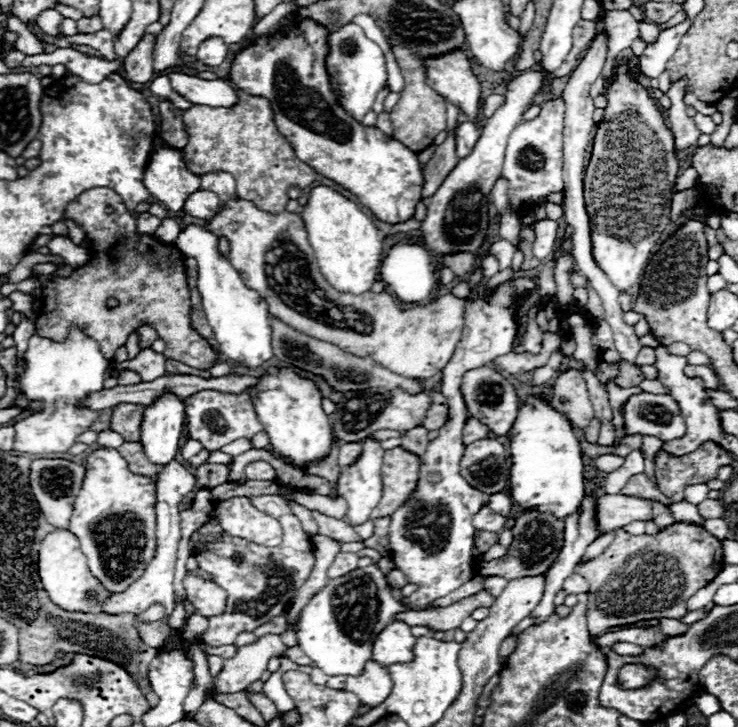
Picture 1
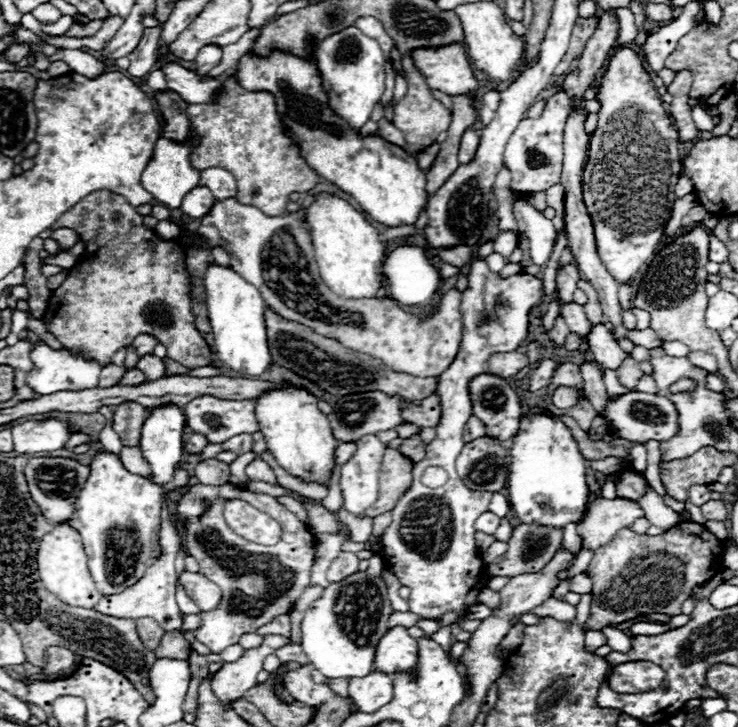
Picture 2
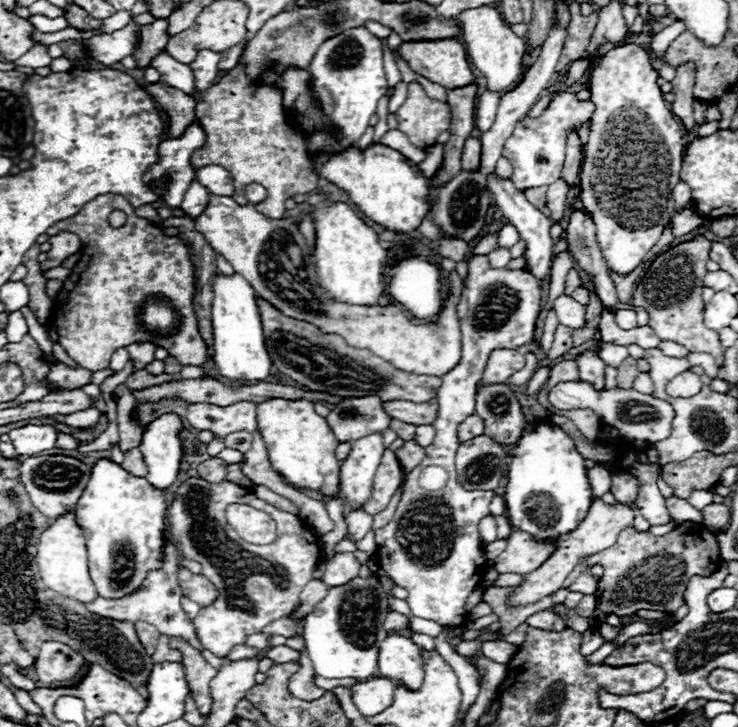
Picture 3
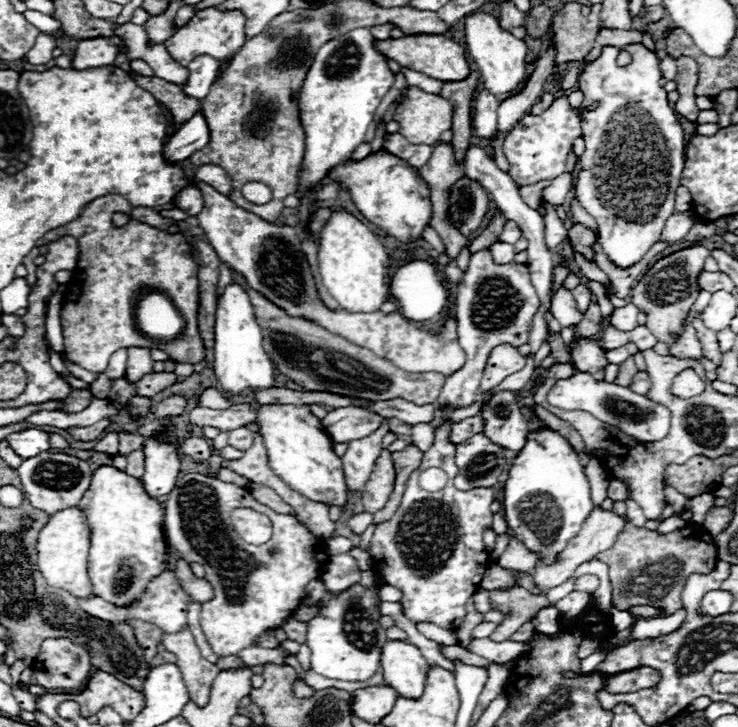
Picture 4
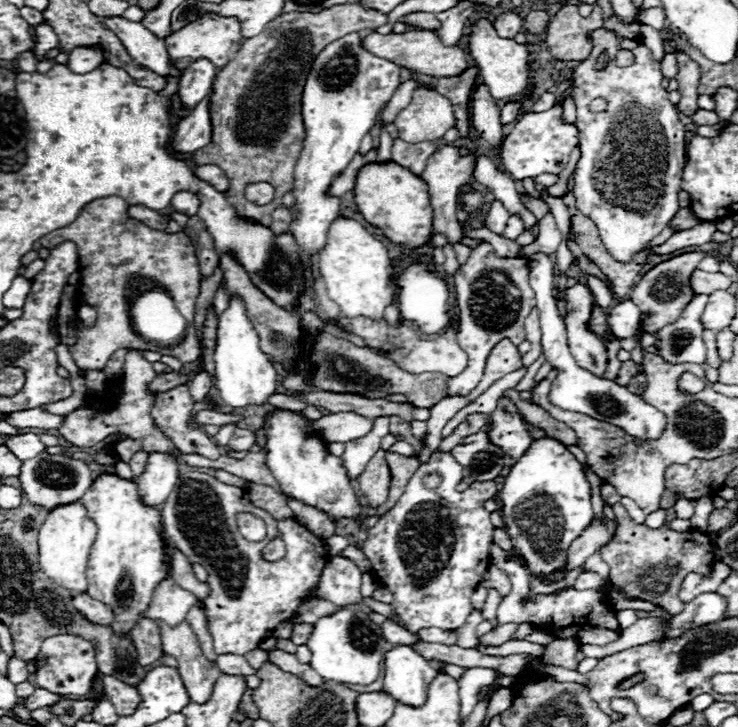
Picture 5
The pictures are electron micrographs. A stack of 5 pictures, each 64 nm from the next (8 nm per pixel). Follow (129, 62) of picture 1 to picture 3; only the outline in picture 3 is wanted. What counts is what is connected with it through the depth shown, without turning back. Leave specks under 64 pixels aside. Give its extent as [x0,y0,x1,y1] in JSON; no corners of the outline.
[132,20,170,70]

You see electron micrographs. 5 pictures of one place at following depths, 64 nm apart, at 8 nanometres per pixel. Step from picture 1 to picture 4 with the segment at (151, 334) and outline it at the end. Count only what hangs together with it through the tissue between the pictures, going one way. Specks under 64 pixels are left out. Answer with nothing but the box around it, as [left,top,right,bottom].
[126,348,154,384]

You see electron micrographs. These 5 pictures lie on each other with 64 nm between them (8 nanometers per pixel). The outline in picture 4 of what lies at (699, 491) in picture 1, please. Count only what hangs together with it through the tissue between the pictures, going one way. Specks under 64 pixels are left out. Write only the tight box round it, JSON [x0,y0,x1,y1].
[690,494,714,524]

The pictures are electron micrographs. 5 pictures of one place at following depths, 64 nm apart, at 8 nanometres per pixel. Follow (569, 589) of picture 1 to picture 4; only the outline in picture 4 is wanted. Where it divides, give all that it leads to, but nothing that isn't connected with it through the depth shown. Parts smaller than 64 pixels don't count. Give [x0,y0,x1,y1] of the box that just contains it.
[574,574,598,594]

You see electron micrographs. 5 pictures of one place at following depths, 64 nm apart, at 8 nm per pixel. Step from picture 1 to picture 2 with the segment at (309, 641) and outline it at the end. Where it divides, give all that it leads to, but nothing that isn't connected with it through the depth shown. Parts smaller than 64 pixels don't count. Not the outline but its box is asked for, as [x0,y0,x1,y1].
[302,556,394,678]

